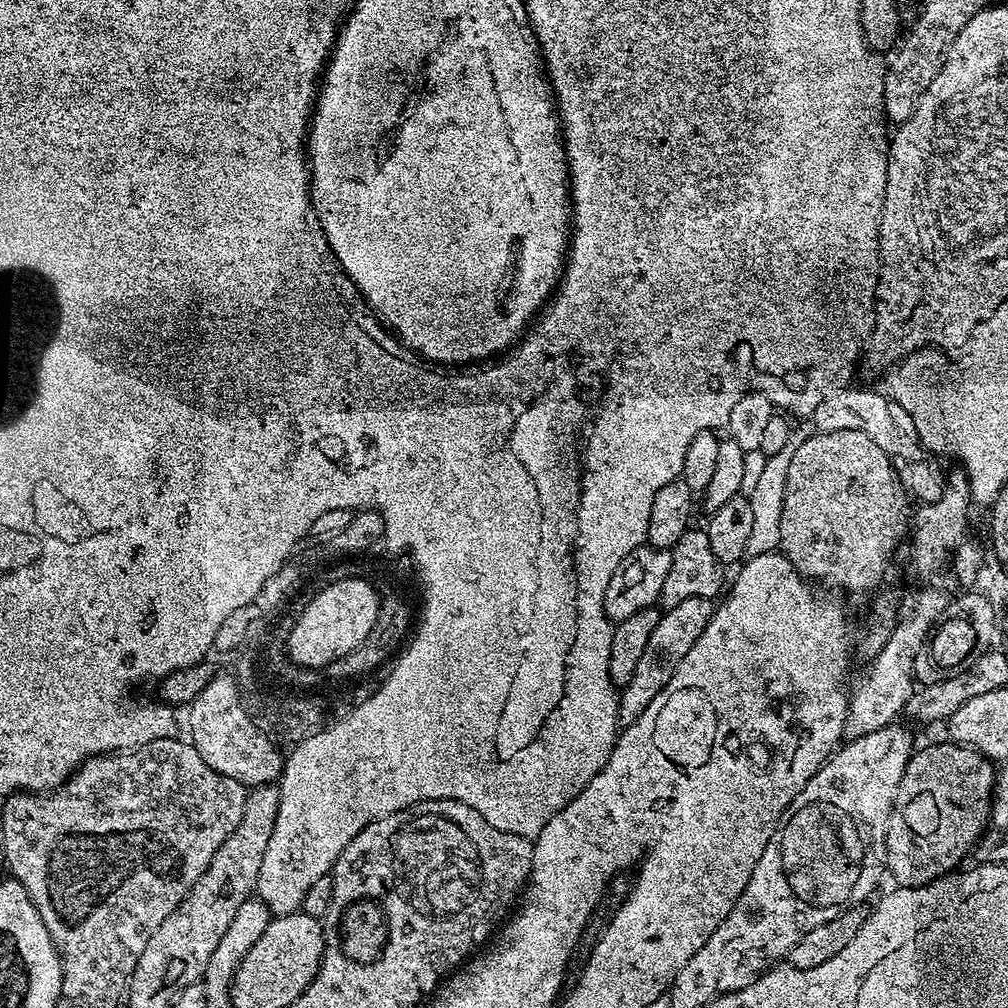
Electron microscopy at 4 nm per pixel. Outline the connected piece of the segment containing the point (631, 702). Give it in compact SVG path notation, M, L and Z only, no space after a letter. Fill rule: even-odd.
M686 598L686 602L678 602L678 606L667 609L661 615L654 634L650 634L650 642L646 642L646 654L638 662L638 670L634 670L634 678L620 692L620 723L627 726L635 720L654 702L659 692L668 687L670 678L674 678L674 670L682 666L682 658L690 654L690 646L702 638L702 630L716 613L716 604L706 598Z

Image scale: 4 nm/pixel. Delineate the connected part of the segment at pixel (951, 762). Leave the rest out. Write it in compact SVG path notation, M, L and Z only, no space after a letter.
M947 743L913 751L906 774L902 774L902 786L898 786L898 798L886 834L886 868L902 888L917 888L957 871L965 863L963 860L969 859L990 824L997 773L993 761L965 744Z

